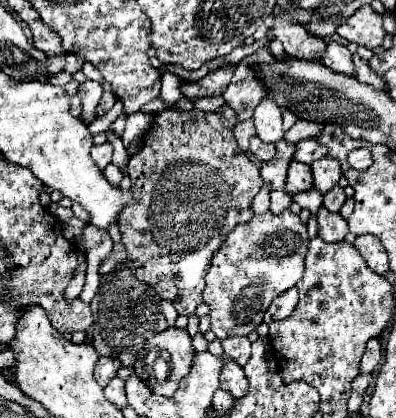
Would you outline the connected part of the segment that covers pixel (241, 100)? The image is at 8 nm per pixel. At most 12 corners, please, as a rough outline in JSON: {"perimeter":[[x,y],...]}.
{"perimeter":[[268,48],[246,56],[222,98],[236,120],[250,120],[266,90],[254,74],[260,62],[272,62]]}

